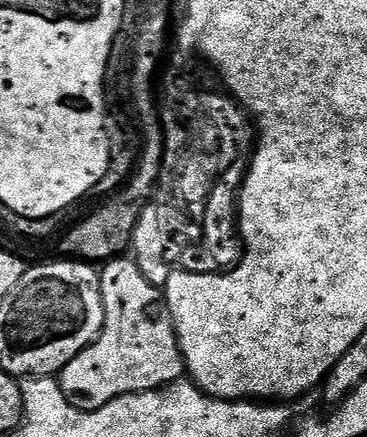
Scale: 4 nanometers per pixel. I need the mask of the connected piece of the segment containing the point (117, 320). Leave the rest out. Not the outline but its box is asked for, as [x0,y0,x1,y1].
[58,262,185,410]

